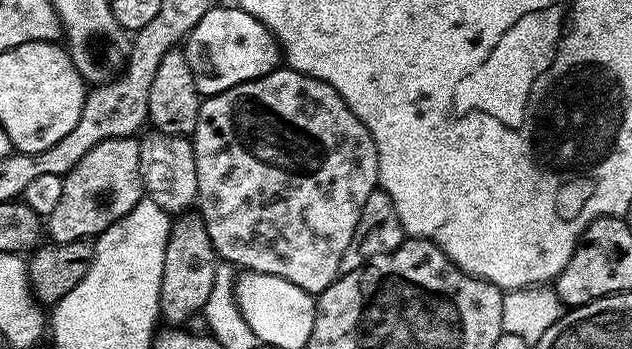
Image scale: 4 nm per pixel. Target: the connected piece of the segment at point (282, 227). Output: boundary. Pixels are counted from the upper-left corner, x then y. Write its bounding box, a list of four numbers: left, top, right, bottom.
[193,66,379,294]

